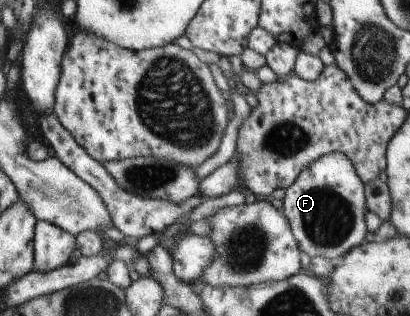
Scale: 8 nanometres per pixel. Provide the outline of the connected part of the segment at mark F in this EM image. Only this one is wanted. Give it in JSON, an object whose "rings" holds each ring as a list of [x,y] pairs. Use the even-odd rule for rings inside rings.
{"rings":[[[332,151],[307,166],[285,190],[282,202],[281,212],[290,225],[297,249],[310,258],[319,256],[326,260],[335,260],[335,258],[342,257],[352,247],[357,247],[365,242],[365,234],[368,231],[364,222],[364,215],[367,211],[364,200],[364,184],[357,177],[347,156],[342,153]]]}

